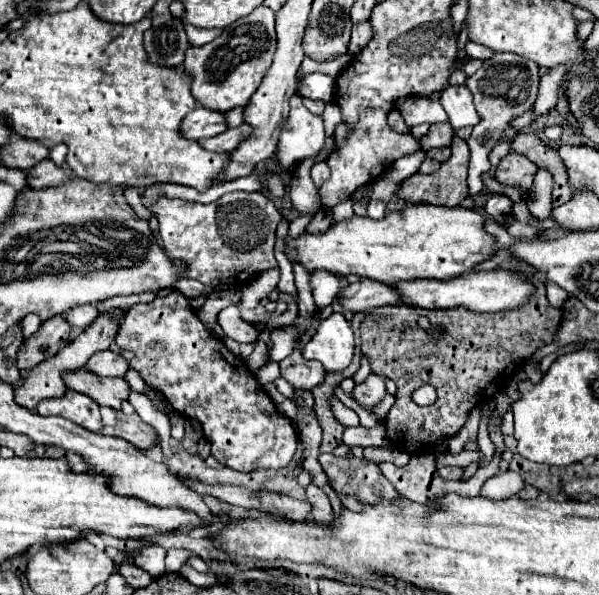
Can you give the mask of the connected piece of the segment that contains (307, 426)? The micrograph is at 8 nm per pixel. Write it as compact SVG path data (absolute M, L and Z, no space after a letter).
M297 391L297 395L299 395L297 403L299 403L301 411L295 417L293 425L295 425L299 439L301 439L301 445L304 447L305 459L302 469L312 476L313 484L328 495L334 515L339 516L343 504L318 462L321 427L317 425L317 419L315 419L315 413L313 413L313 395L311 395L311 391Z

